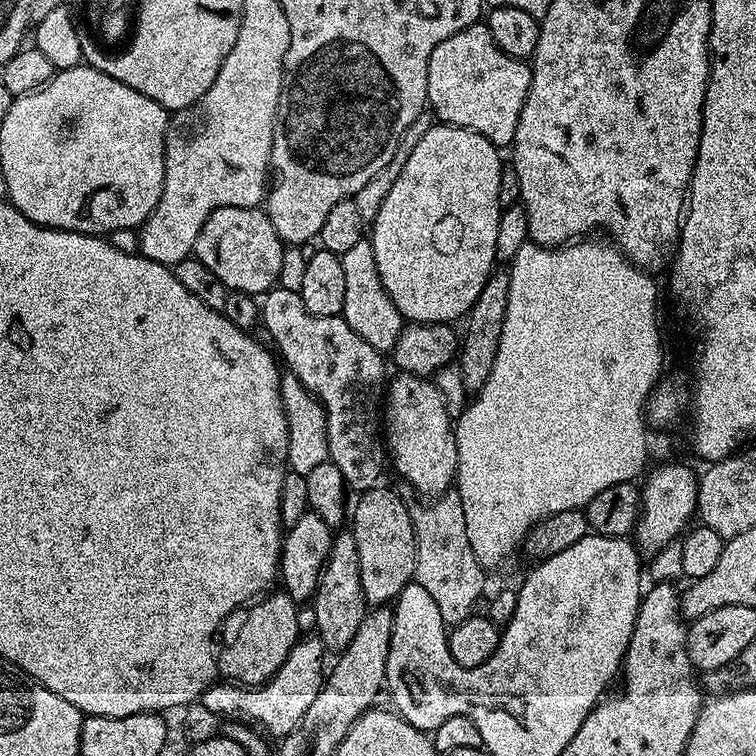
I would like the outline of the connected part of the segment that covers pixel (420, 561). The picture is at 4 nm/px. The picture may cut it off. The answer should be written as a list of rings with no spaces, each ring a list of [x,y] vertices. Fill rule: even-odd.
[[[449,490],[443,494],[437,495],[431,502],[420,503],[424,504],[414,504],[414,502],[408,504],[408,512],[412,516],[414,538],[416,539],[416,575],[414,580],[415,583],[421,584],[421,586],[430,593],[430,598],[434,598],[434,606],[436,607],[439,619],[443,621],[445,625],[455,626],[461,624],[463,620],[467,620],[469,616],[477,611],[476,603],[479,602],[480,595],[484,592],[484,576],[486,576],[486,572],[485,569],[480,567],[474,550],[470,550],[470,538],[466,538],[466,514],[462,514],[462,502],[460,501],[459,494],[454,490]]]

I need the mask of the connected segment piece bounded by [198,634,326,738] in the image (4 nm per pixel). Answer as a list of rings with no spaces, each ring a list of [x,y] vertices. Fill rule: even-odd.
[[[318,635],[307,636],[297,640],[286,662],[282,662],[271,680],[259,686],[241,686],[235,682],[213,683],[212,687],[200,695],[199,707],[229,721],[243,721],[245,725],[255,726],[257,729],[265,728],[277,738],[290,735],[303,722],[303,716],[313,705],[314,698],[318,698],[318,692],[326,679],[325,646]]]

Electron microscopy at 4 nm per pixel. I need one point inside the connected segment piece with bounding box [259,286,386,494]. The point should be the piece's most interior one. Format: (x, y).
(346, 374)

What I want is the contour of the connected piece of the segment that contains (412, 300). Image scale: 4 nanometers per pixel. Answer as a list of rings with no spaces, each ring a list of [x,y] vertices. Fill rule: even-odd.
[[[443,122],[433,123],[426,134],[414,146],[410,158],[406,158],[406,166],[402,166],[402,174],[394,178],[394,186],[390,186],[390,194],[378,206],[378,214],[370,222],[370,239],[374,246],[374,262],[378,262],[378,274],[382,278],[382,286],[386,294],[398,306],[400,315],[405,321],[414,324],[452,324],[456,319],[467,317],[468,311],[474,306],[478,294],[482,294],[482,286],[492,277],[497,267],[496,247],[498,246],[498,218],[501,214],[501,207],[498,198],[499,178],[502,167],[500,160],[501,153],[495,144],[491,144],[482,134],[478,134],[469,128],[455,128],[452,124]]]

